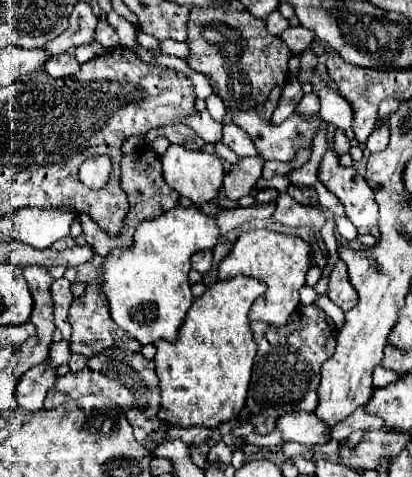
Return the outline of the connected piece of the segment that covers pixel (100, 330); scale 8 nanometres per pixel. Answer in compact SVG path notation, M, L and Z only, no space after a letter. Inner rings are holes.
M98 278L90 280L86 284L86 292L80 298L74 298L72 306L70 306L70 326L72 326L72 352L74 354L84 354L84 356L94 356L102 350L108 348L124 348L124 350L132 350L132 352L140 352L140 344L138 340L134 340L132 336L128 336L126 332L122 332L122 328L118 328L112 320L110 320L110 310L106 308L106 296L102 296L102 292L98 292Z

